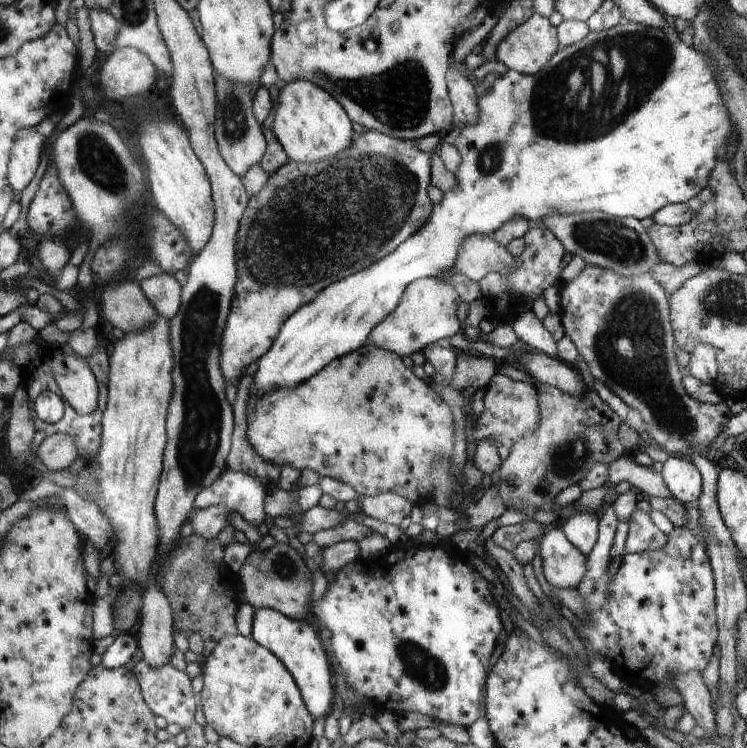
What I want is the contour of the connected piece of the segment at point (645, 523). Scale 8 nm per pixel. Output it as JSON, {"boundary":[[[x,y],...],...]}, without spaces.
{"boundary":[[[635,509],[630,518],[626,552],[643,553],[661,549],[668,536],[650,520],[650,516],[642,510]]]}

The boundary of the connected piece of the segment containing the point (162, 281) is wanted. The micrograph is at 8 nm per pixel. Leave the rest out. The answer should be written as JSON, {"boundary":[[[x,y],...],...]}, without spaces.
{"boundary":[[[160,273],[140,282],[145,297],[157,309],[158,315],[172,320],[181,310],[182,287],[173,275]]]}

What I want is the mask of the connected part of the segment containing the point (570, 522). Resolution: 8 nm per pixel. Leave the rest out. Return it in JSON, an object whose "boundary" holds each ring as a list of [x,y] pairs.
{"boundary":[[[578,511],[568,518],[561,531],[587,556],[597,542],[600,520],[593,512]]]}

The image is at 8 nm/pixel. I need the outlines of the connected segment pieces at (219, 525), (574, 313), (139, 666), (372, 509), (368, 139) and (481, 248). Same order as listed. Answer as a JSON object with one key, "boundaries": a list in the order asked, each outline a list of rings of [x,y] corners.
{"boundaries":[[[[212,505],[208,509],[198,509],[195,506],[189,521],[194,527],[194,533],[205,539],[213,539],[231,525],[231,512],[222,505]]],[[[587,264],[582,268],[582,271],[570,282],[563,282],[561,291],[561,303],[559,308],[559,316],[564,328],[564,332],[572,339],[572,342],[575,344],[579,355],[584,358],[588,368],[594,376],[595,380],[605,384],[616,396],[619,396],[629,408],[638,410],[642,420],[649,426],[649,436],[657,444],[662,446],[662,450],[665,450],[671,456],[685,457],[688,456],[688,442],[690,442],[690,454],[692,452],[702,452],[702,448],[706,448],[718,434],[720,430],[724,430],[725,424],[730,420],[730,408],[724,401],[711,405],[698,402],[694,397],[687,394],[685,388],[682,388],[682,372],[676,364],[676,358],[674,358],[674,337],[672,336],[672,327],[670,326],[671,316],[669,314],[669,296],[666,294],[666,291],[652,278],[650,272],[646,271],[641,274],[630,273],[628,276],[619,275],[616,271],[610,269],[603,269],[602,267]]],[[[144,659],[134,665],[134,674],[142,687],[142,694],[154,714],[162,716],[168,724],[178,724],[183,730],[190,727],[194,721],[196,706],[199,705],[198,696],[192,691],[191,679],[184,671],[174,668],[169,662],[159,667],[151,667]]],[[[378,493],[376,496],[359,495],[356,500],[360,506],[360,514],[378,518],[394,526],[404,527],[412,512],[413,502],[393,493]]],[[[365,131],[362,134],[354,133],[353,144],[345,151],[336,153],[333,157],[325,158],[320,162],[297,163],[288,161],[284,166],[274,171],[262,187],[262,190],[249,197],[249,206],[241,218],[240,230],[237,233],[237,282],[236,294],[234,294],[232,309],[229,314],[229,321],[225,324],[224,336],[221,338],[221,373],[226,377],[226,384],[236,388],[241,382],[241,378],[252,362],[258,362],[269,352],[276,338],[280,334],[284,322],[292,317],[302,305],[314,300],[317,294],[324,290],[333,282],[340,281],[341,278],[349,277],[351,274],[368,268],[384,258],[388,253],[392,253],[398,245],[417,233],[425,222],[432,216],[432,202],[428,198],[428,186],[430,186],[430,156],[439,148],[440,135],[430,135],[428,138],[402,140],[382,134],[378,131]]],[[[470,235],[462,243],[459,258],[456,259],[452,273],[465,274],[468,278],[479,281],[490,273],[500,273],[502,275],[509,273],[516,266],[517,257],[507,247],[498,244],[494,237],[490,235]]]]}

